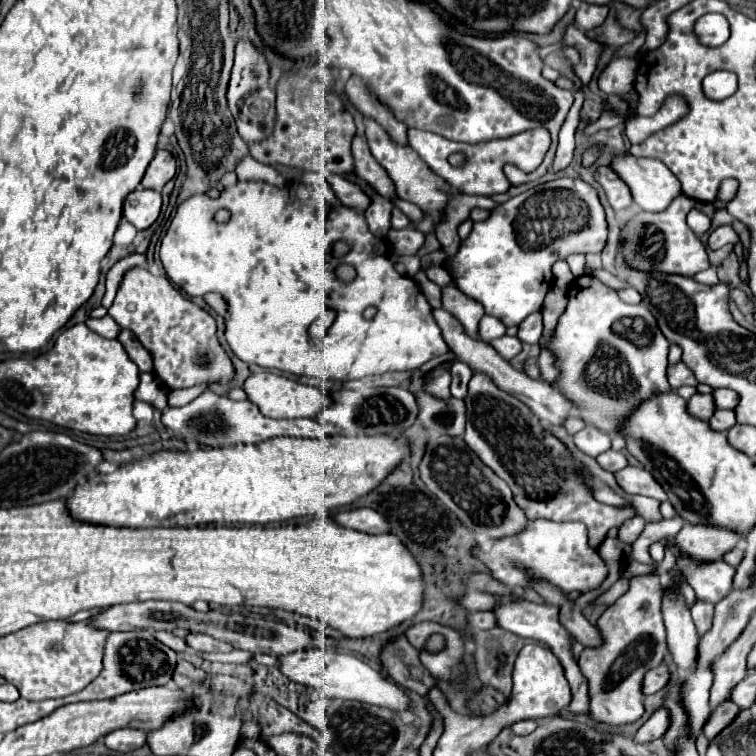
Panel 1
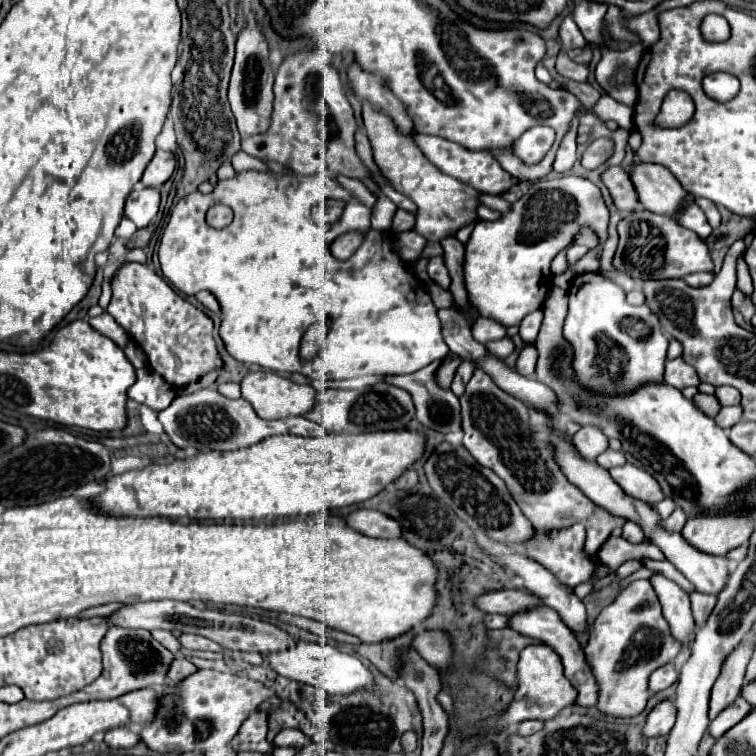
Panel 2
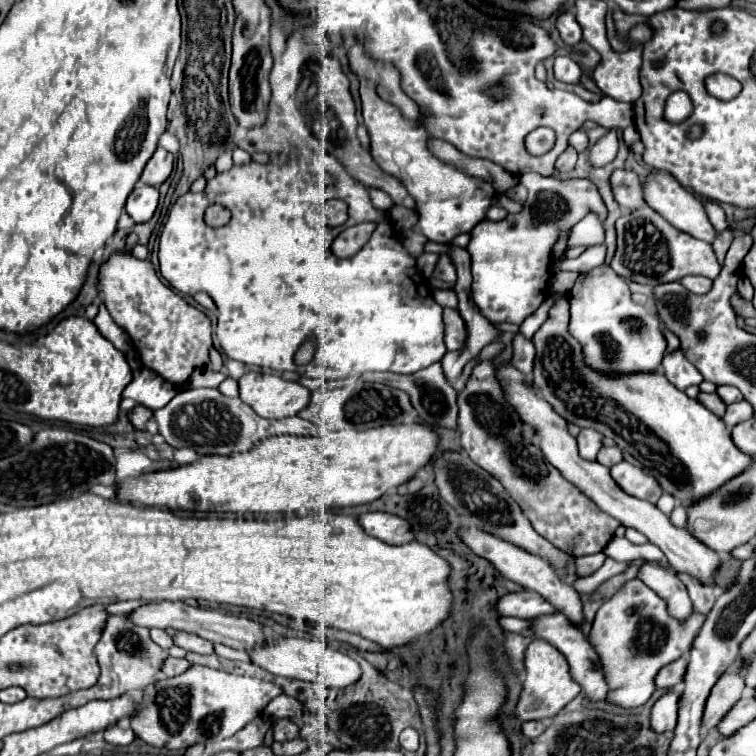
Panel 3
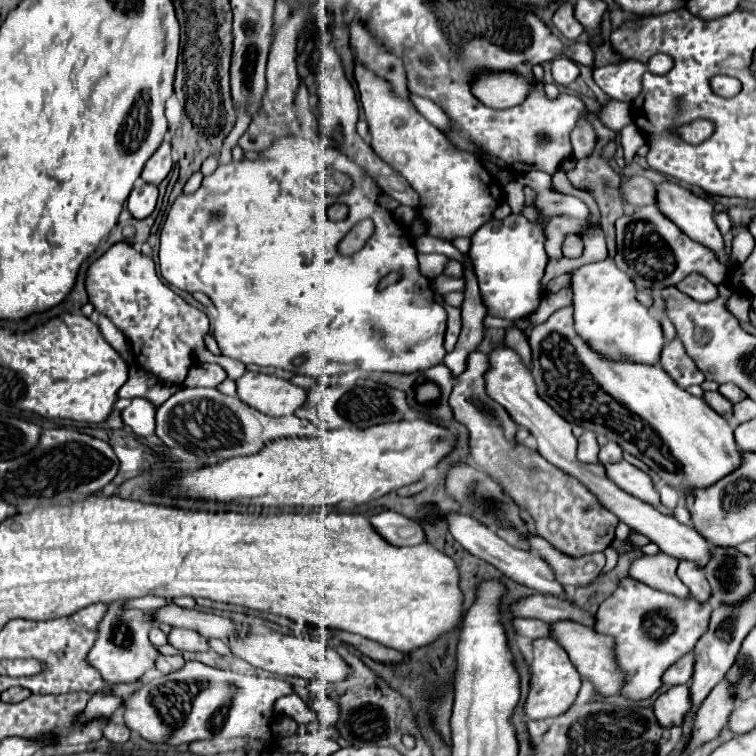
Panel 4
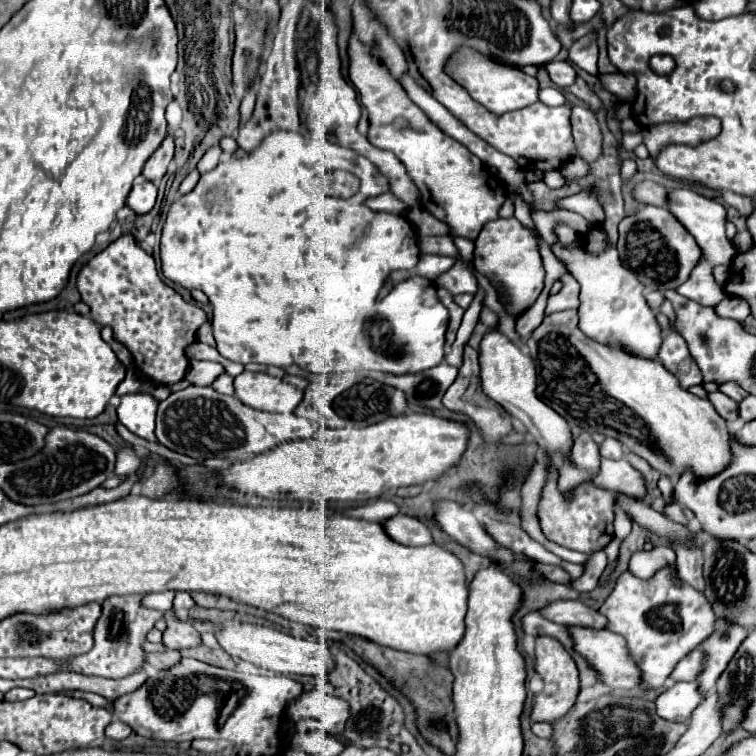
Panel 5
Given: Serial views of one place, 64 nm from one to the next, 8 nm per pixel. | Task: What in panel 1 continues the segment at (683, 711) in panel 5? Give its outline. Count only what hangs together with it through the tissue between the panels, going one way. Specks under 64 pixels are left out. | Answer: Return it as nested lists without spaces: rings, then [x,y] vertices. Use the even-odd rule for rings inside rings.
[[[660,706],[660,708],[644,722],[644,726],[636,732],[634,740],[636,740],[636,742],[652,742],[652,740],[656,740],[656,738],[662,738],[668,728],[670,728],[670,712],[668,712],[664,706]]]

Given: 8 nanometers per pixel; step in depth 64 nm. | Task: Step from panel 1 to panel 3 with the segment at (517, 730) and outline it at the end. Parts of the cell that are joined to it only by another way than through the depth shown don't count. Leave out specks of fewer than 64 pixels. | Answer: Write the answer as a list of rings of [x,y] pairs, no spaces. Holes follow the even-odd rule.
[[[540,720],[524,722],[524,724],[522,724],[522,732],[524,732],[526,738],[536,738],[536,736],[540,736],[544,730],[546,730],[546,726],[544,726],[544,722],[540,722]]]

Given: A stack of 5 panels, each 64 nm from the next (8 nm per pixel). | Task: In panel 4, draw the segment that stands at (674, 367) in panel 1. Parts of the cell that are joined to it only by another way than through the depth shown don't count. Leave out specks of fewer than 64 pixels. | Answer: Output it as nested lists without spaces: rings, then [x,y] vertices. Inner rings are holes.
[[[674,338],[672,342],[666,342],[660,354],[660,366],[676,380],[680,388],[688,388],[692,384],[702,384],[704,374],[698,370],[694,360],[686,354],[682,342]]]

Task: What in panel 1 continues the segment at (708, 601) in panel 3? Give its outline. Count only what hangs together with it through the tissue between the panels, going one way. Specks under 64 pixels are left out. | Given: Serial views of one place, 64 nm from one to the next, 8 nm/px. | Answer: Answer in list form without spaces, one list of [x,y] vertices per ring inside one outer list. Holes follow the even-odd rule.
[[[698,600],[692,606],[692,620],[698,628],[698,634],[704,634],[704,630],[708,630],[708,624],[712,624],[712,612],[714,612],[714,604],[712,602],[704,602]]]

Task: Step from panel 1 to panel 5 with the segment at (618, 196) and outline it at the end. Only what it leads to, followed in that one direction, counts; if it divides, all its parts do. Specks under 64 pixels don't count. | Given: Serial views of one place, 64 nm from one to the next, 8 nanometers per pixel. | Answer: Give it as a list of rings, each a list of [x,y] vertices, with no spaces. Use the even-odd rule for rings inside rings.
[[[642,182],[634,188],[636,200],[642,204],[654,204],[654,206],[666,206],[668,204],[668,190],[656,182]]]

